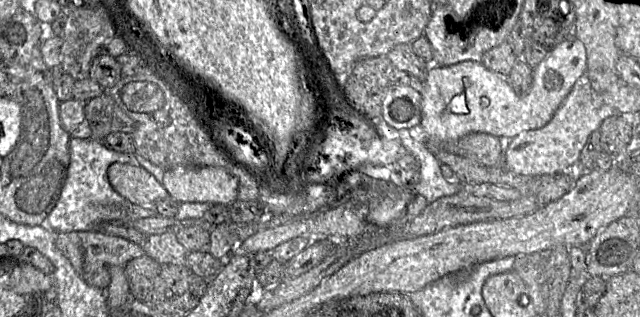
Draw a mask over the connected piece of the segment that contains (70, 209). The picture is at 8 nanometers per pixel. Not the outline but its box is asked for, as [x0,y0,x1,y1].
[41,138,156,233]

